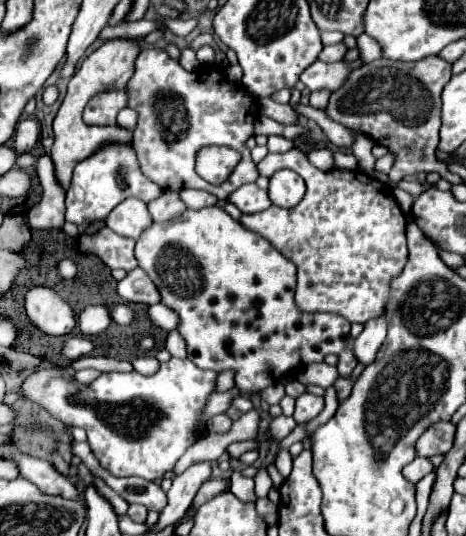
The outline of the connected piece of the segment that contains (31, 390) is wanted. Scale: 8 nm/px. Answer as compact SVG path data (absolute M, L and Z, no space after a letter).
M173 357L161 363L161 369L151 377L137 371L103 373L91 385L79 385L65 369L41 365L23 381L19 397L37 403L65 425L83 427L95 457L115 477L135 475L161 481L197 441L197 421L207 397L215 391L217 375L215 371L199 369L191 359Z

